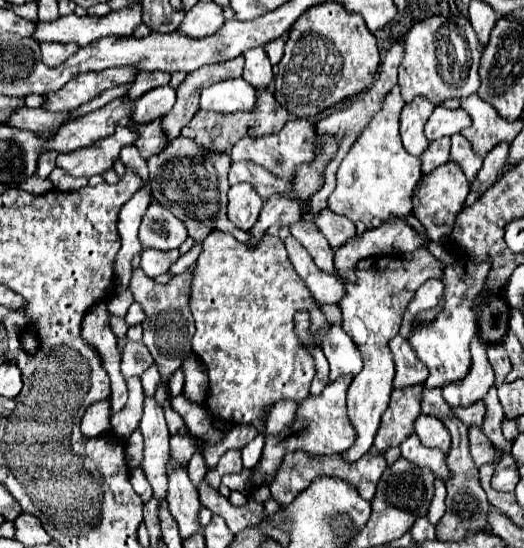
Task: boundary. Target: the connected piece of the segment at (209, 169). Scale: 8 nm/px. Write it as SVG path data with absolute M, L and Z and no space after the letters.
M177 137L167 145L165 151L153 155L147 165L155 199L173 211L173 215L177 215L181 221L185 221L195 243L201 243L211 231L229 233L235 229L227 217L227 173L231 167L231 157L227 153L203 151L201 145L197 145L193 139Z

